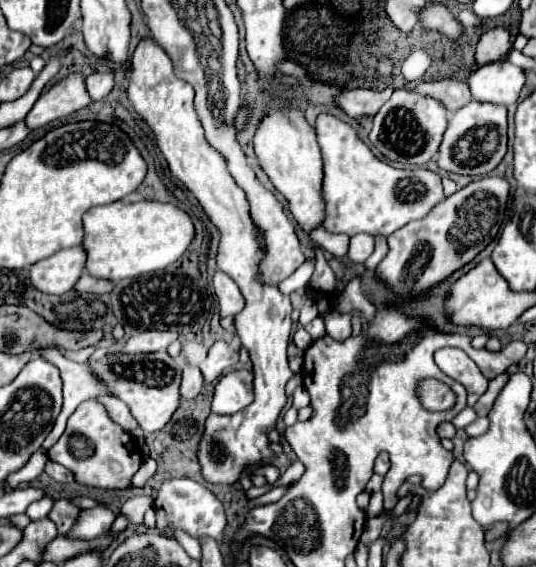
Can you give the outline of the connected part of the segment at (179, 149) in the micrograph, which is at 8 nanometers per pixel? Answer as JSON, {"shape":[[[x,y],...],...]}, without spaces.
{"shape":[[[142,38],[132,54],[132,84],[128,98],[136,114],[146,122],[154,134],[156,146],[168,162],[174,178],[178,178],[200,202],[210,222],[220,232],[220,244],[216,254],[216,266],[226,272],[238,286],[246,300],[246,306],[234,316],[234,328],[242,346],[250,354],[254,372],[254,402],[232,416],[210,414],[206,430],[200,442],[198,460],[202,476],[210,484],[236,484],[244,468],[254,468],[258,462],[274,456],[268,442],[268,432],[276,426],[276,420],[286,404],[284,386],[301,372],[294,373],[288,366],[286,348],[292,332],[292,304],[276,284],[260,282],[260,262],[264,250],[256,238],[256,228],[250,218],[250,204],[244,190],[234,182],[226,168],[226,158],[214,150],[204,138],[204,128],[194,110],[194,88],[176,78],[174,64],[162,46],[154,44],[152,38]]]}

